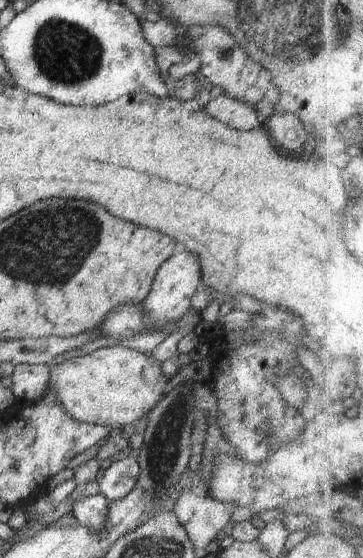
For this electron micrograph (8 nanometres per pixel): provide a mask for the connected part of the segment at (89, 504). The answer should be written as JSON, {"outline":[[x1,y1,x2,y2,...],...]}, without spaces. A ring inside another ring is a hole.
{"outline":[[101,493,90,495,71,502,71,513,78,523,85,527,98,530,107,517,107,506,110,501]]}

